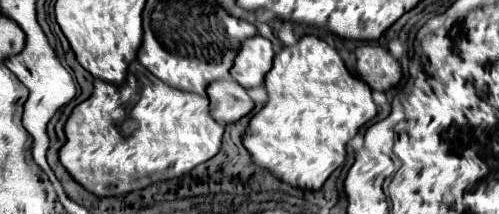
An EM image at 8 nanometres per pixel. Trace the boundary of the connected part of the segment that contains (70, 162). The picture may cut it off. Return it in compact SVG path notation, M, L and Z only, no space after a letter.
M132 61L124 85L116 87L100 79L94 81L94 93L72 109L64 133L66 143L60 147L58 155L72 179L98 197L116 197L144 189L156 181L182 177L196 165L208 161L220 151L224 127L210 117L208 97L174 89L156 79L138 61Z

